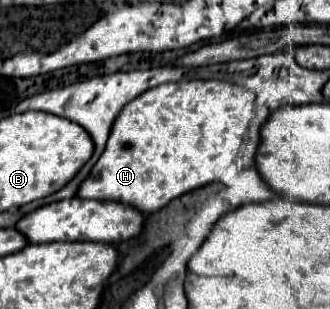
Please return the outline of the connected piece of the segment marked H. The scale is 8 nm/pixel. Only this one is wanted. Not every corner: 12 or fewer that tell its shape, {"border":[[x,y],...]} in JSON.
{"border":[[194,79],[120,111],[78,197],[154,213],[246,159],[254,93]]}

